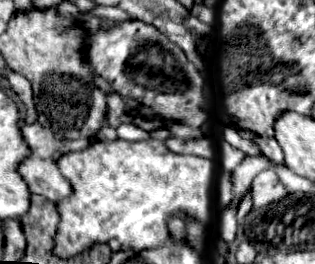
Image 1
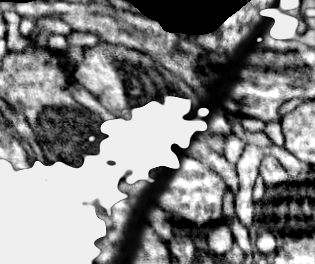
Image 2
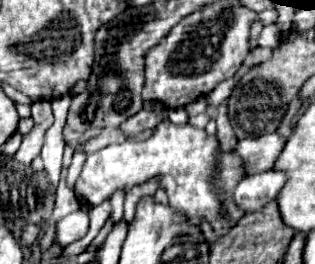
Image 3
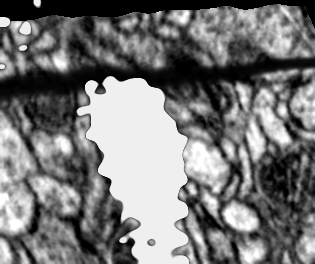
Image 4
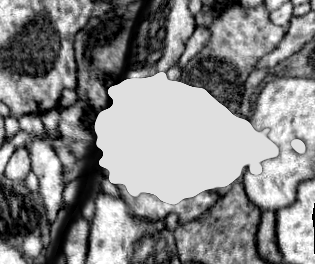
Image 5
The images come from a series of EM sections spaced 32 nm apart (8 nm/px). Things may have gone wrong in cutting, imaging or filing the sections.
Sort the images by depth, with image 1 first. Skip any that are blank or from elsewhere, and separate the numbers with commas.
1, 2, 5, 3, 4

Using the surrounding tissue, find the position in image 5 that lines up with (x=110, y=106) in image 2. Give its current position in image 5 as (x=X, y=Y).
(x=178, y=52)

